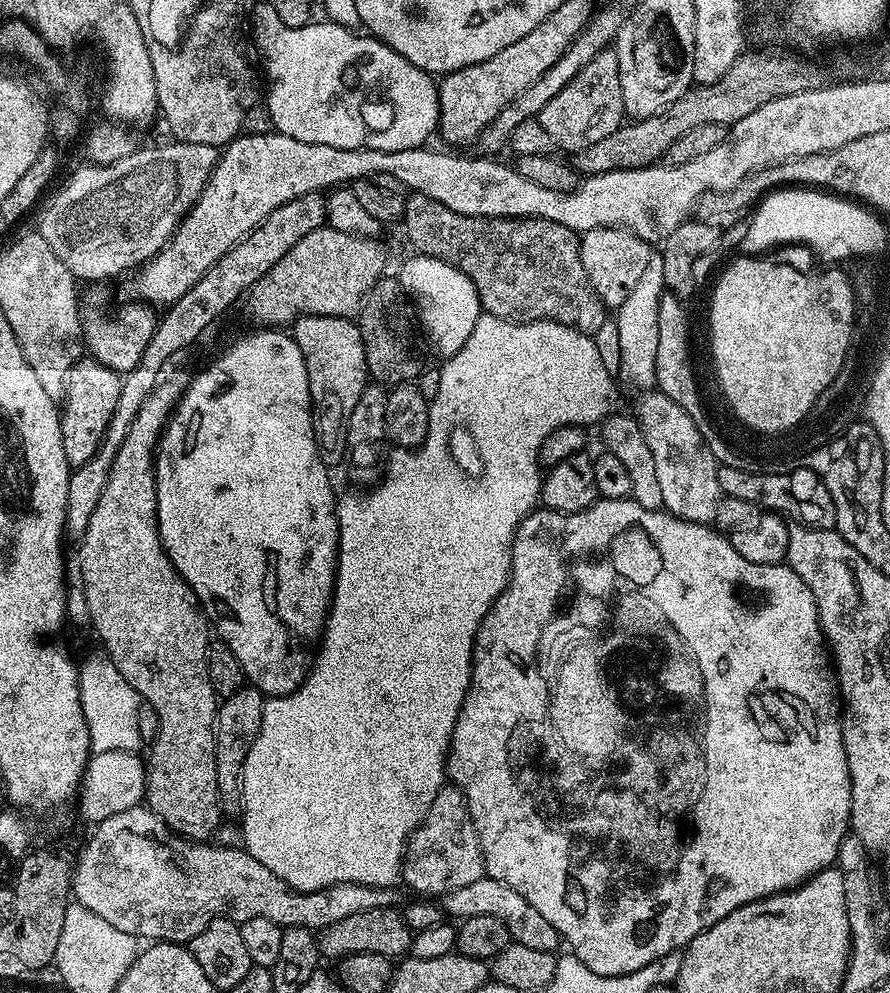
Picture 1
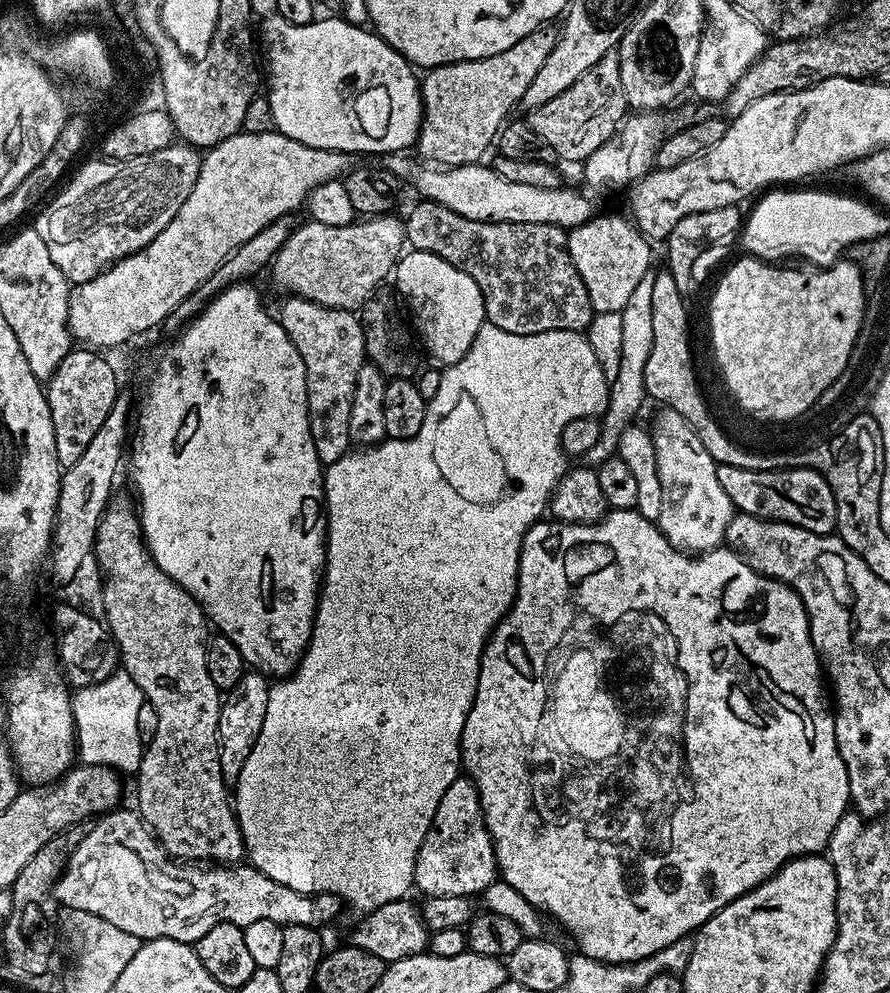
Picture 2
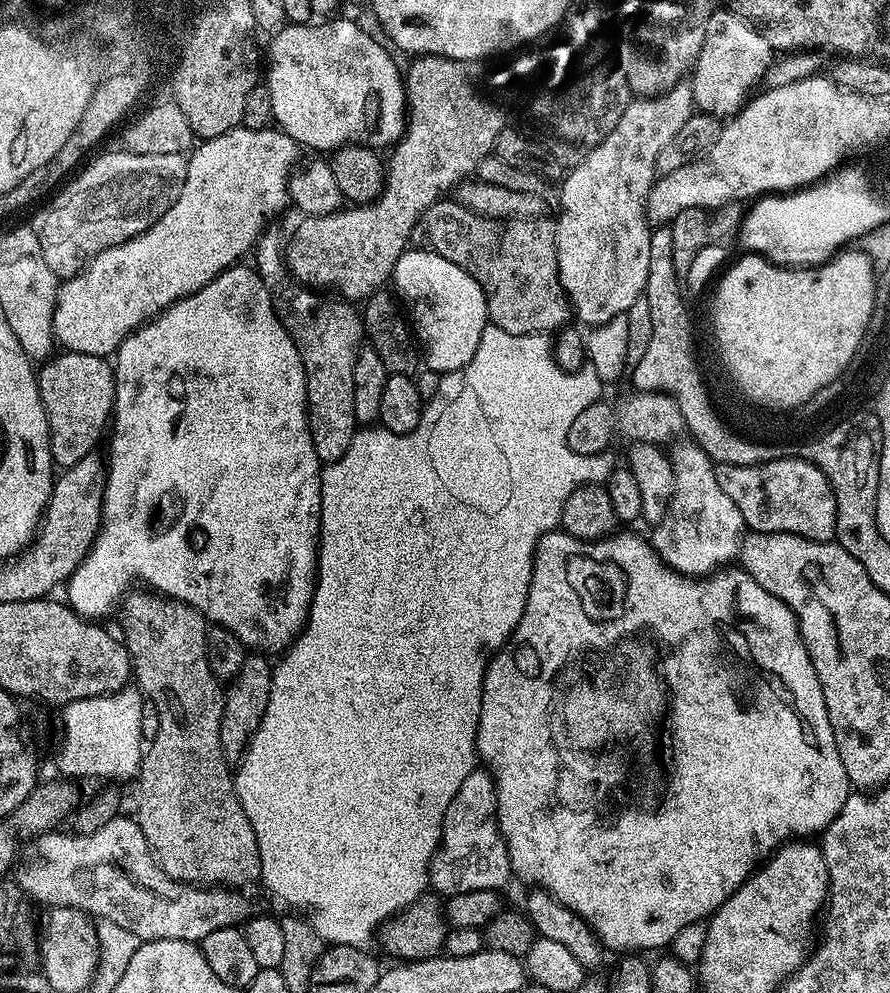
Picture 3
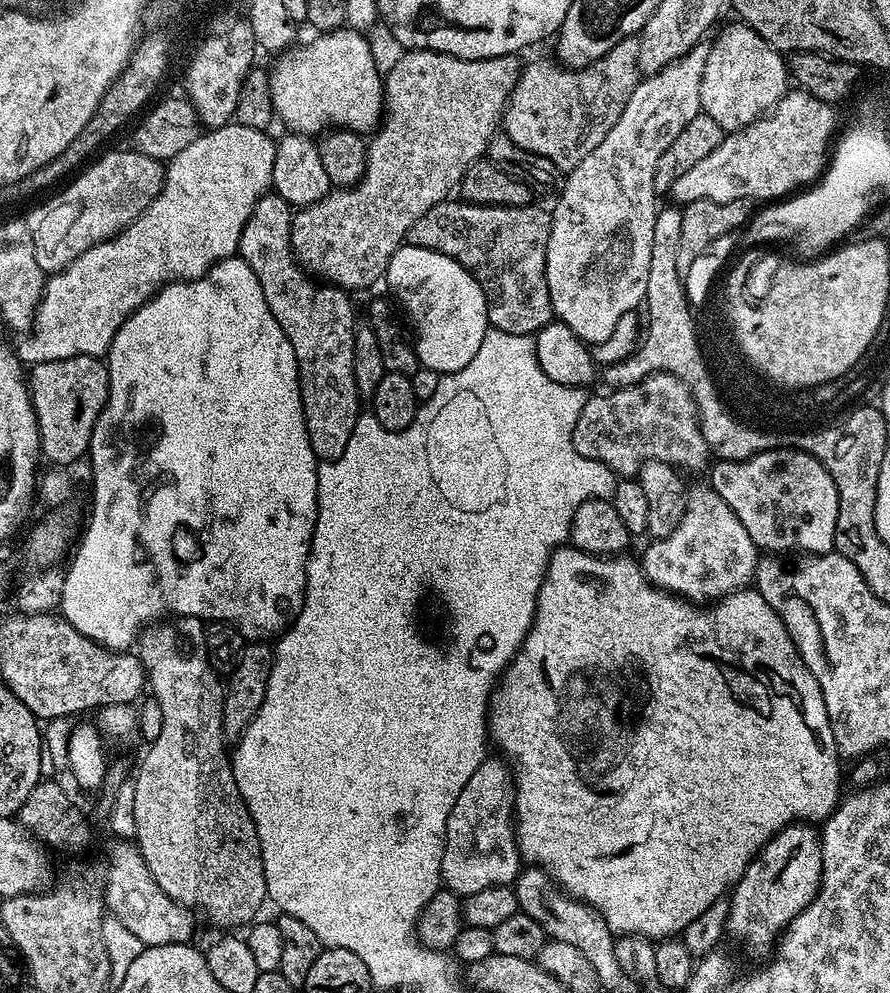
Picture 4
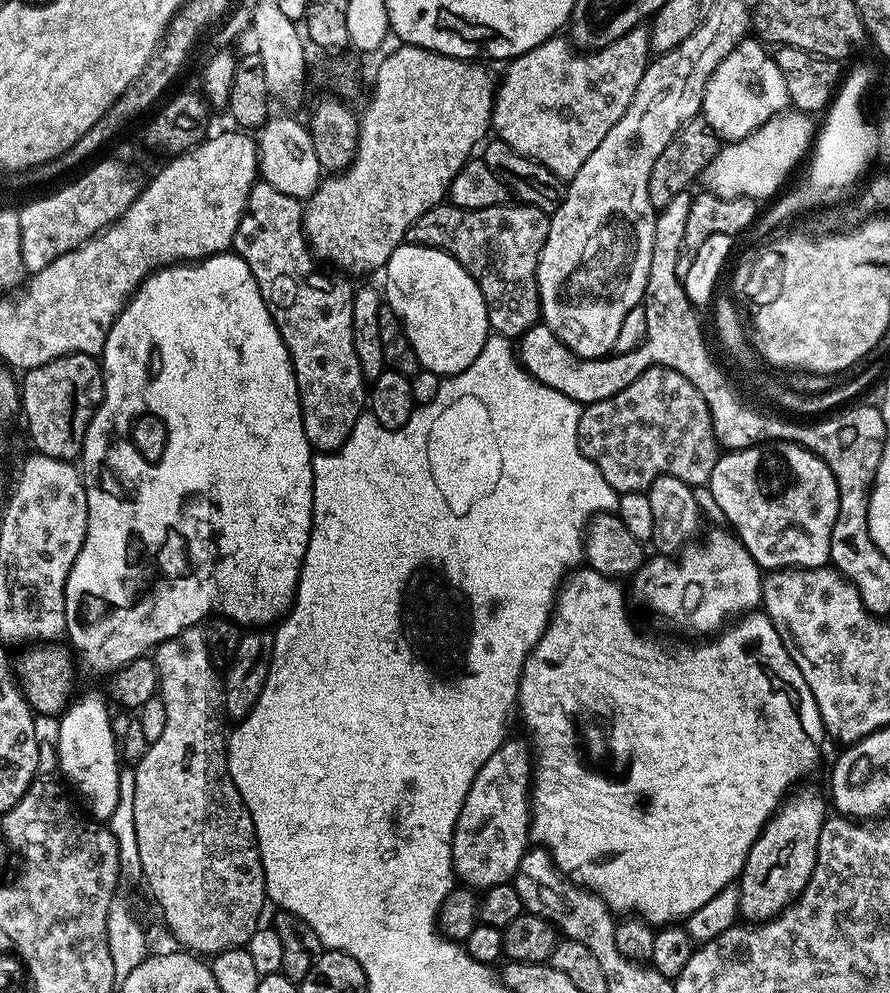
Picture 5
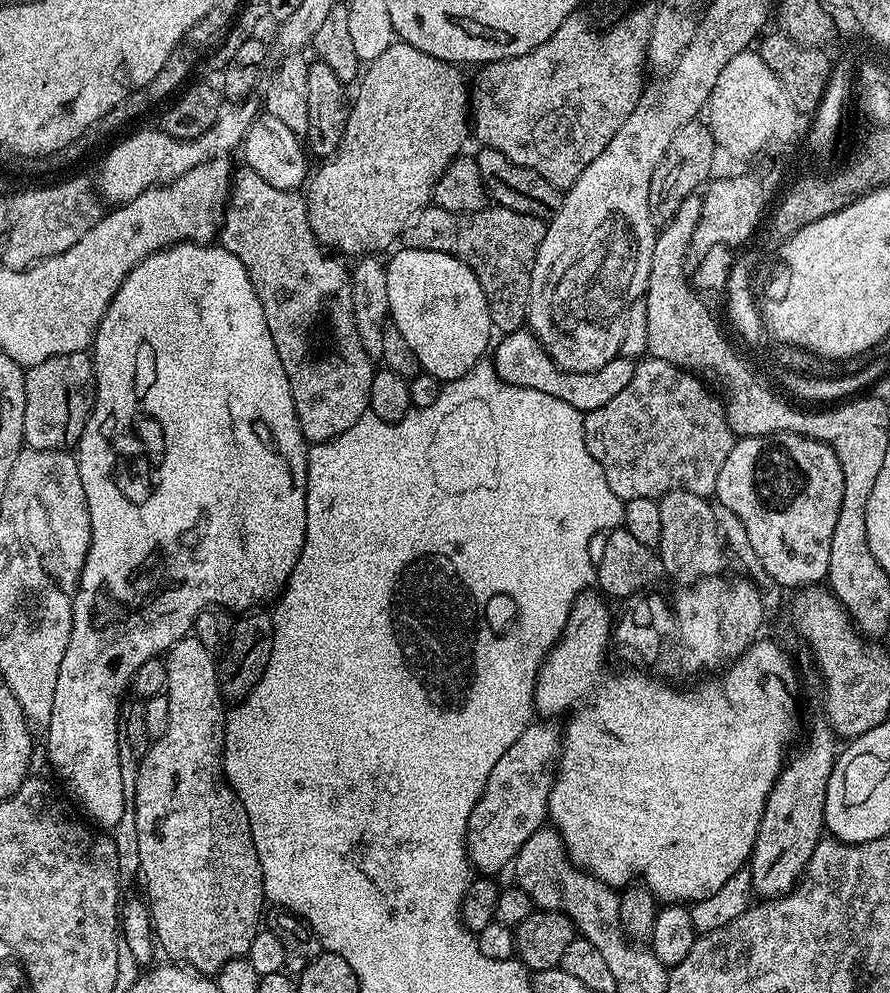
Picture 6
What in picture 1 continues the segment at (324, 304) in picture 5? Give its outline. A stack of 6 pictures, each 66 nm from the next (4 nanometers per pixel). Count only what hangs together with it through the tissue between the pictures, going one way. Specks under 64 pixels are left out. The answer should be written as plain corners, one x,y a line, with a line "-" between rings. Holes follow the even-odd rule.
300,316
291,325
290,335
306,362
306,378
310,386
312,425
318,454
328,469
343,465
348,455
348,419
362,390
370,383
366,366
366,350
360,325
347,316

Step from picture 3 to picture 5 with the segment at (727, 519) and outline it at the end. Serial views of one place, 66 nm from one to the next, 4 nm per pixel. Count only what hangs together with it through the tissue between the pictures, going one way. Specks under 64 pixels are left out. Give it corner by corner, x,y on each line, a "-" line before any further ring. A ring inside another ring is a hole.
721,526
713,532
705,531
704,545
701,548
688,546
679,553
678,559
668,554
656,554
645,559
644,564
631,577
632,592
644,604
649,604
664,620
669,620
684,632
693,632
696,638
708,638
719,633
729,622
761,607
764,598
764,576
754,558
742,546
736,533

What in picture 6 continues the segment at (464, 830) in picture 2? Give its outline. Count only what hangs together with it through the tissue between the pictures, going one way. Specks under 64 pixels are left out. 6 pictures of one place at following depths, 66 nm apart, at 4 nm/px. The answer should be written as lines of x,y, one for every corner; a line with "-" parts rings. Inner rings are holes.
533,722
527,730
494,762
484,793
478,798
468,819
466,843
468,858
480,874
496,874
515,861
522,842
538,829
545,827
548,799
556,781
558,761
562,751
562,732
552,722

